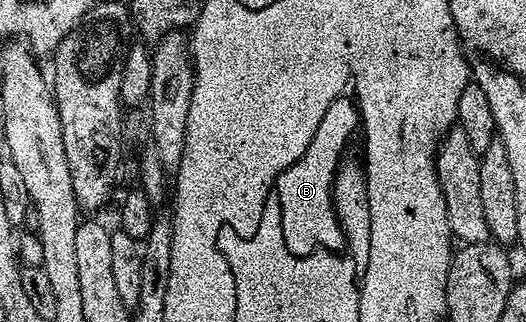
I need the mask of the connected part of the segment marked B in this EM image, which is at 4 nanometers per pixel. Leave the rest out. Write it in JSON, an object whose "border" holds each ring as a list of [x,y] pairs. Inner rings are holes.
{"border":[[[349,94],[337,96],[335,102],[327,106],[327,114],[323,114],[315,138],[311,138],[311,146],[307,146],[304,154],[277,177],[275,198],[281,211],[283,238],[291,254],[310,256],[312,252],[341,252],[346,247],[345,235],[333,205],[333,183],[337,167],[346,155],[345,147],[356,132],[358,135],[361,123],[358,101]]]}

